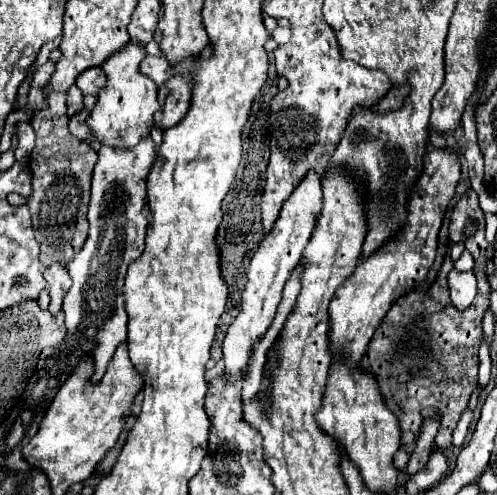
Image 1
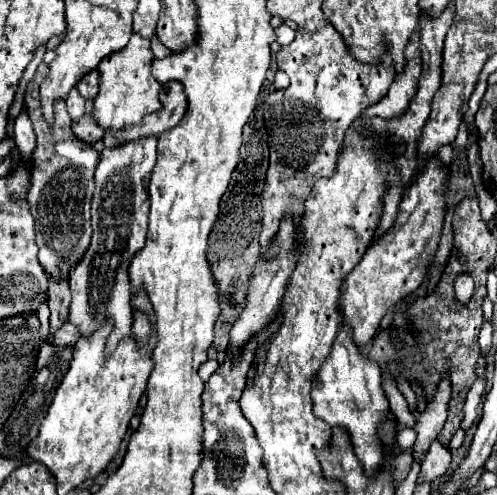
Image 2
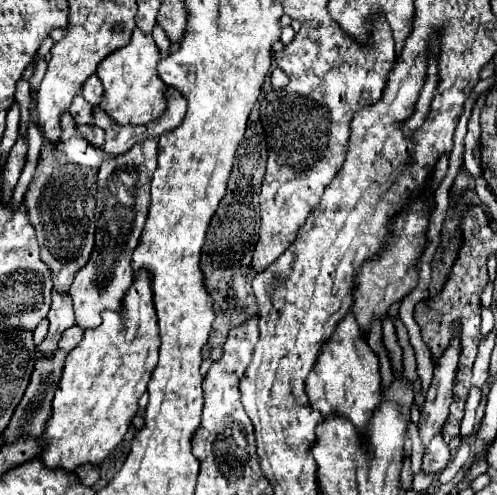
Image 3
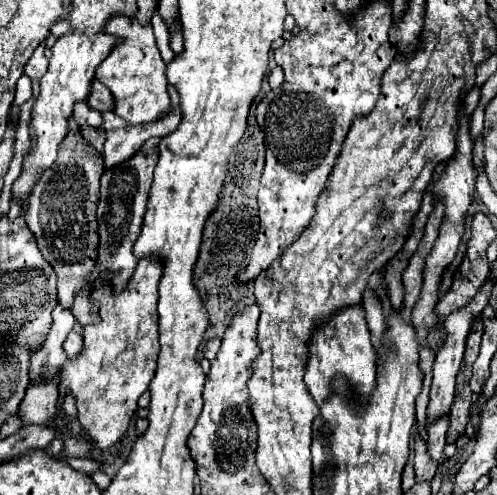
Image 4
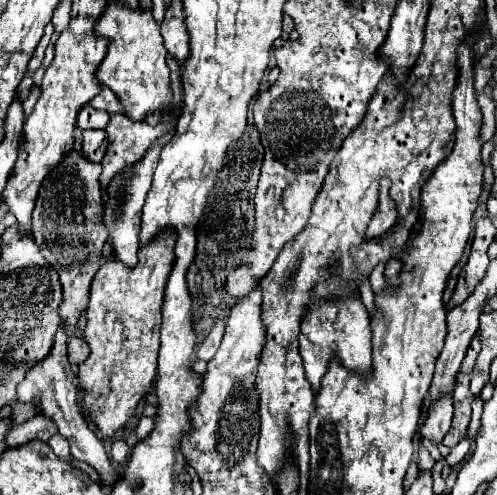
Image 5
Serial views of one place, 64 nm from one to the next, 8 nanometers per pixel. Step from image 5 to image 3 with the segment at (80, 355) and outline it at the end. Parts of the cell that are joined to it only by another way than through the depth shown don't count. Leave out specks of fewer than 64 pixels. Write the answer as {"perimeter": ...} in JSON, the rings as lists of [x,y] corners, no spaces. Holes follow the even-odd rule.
{"perimeter":[[[78,326],[68,328],[68,330],[64,332],[64,336],[60,338],[60,346],[62,346],[66,352],[70,352],[70,350],[82,340],[82,334],[84,334],[84,330],[78,328]]]}

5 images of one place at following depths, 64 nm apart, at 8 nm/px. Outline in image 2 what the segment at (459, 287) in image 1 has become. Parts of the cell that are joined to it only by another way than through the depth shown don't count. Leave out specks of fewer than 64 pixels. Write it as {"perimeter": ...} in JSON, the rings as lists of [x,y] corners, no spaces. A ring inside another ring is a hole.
{"perimeter":[[[464,272],[464,274],[458,274],[454,278],[454,296],[456,296],[458,304],[462,304],[462,306],[466,306],[472,300],[472,296],[474,296],[474,280],[472,280],[470,274]]]}

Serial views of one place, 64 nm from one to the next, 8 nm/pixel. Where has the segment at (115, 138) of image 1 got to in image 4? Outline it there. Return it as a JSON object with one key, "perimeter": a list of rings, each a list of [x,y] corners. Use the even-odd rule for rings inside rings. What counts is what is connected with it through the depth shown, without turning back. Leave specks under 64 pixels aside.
{"perimeter":[[[114,16],[108,20],[106,28],[108,34],[124,38],[108,58],[96,68],[96,80],[100,80],[112,92],[114,106],[112,112],[130,124],[148,124],[160,118],[170,110],[170,96],[168,96],[168,82],[164,76],[164,60],[156,48],[156,40],[152,34],[152,26],[142,26],[138,20],[128,20],[124,16]]]}

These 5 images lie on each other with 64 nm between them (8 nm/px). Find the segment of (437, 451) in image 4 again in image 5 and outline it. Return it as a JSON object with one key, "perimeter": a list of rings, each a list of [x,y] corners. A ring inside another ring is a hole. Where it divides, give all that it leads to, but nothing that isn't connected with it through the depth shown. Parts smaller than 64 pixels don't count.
{"perimeter":[[[440,398],[436,404],[430,406],[428,418],[422,426],[422,436],[430,438],[434,446],[442,444],[444,436],[448,434],[452,424],[452,398]]]}

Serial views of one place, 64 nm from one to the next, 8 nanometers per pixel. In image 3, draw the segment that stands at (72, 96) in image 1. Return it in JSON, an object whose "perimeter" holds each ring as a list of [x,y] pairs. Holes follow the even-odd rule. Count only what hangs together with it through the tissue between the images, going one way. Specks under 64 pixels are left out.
{"perimeter":[[[76,96],[76,100],[72,100],[70,114],[76,120],[76,124],[90,124],[92,122],[92,106],[82,96]]]}

